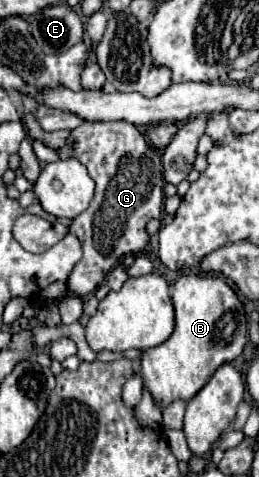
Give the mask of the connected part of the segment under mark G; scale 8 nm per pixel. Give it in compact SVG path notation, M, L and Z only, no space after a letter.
M82 122L70 132L58 156L78 158L96 182L94 200L70 226L70 232L82 242L84 256L68 278L68 292L88 296L126 254L136 254L150 242L146 224L152 218L160 218L164 210L162 160L144 132L128 122Z

